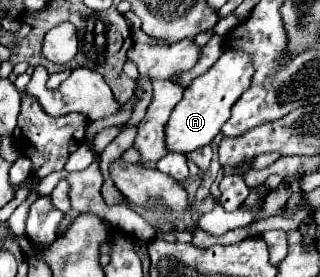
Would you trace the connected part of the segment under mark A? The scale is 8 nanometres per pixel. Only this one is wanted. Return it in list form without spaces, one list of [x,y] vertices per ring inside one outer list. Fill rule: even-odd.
[[[224,51],[224,55],[202,75],[198,75],[192,85],[184,91],[182,101],[174,107],[166,123],[166,149],[170,153],[190,153],[208,145],[218,133],[224,121],[230,117],[232,103],[248,89],[252,81],[252,65],[240,51]]]

